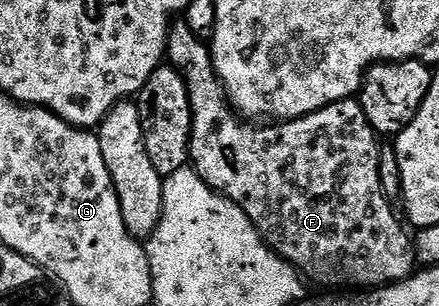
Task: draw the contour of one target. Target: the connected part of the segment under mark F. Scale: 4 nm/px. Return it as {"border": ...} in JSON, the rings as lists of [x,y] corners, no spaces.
{"border":[[[176,20],[172,22],[171,36],[167,40],[166,57],[169,59],[170,65],[174,66],[175,70],[185,80],[185,84],[187,85],[187,92],[191,95],[191,156],[189,159],[190,165],[201,176],[201,180],[205,180],[205,184],[209,184],[209,188],[213,188],[219,194],[224,194],[226,198],[229,199],[229,201],[231,201],[233,204],[237,204],[243,209],[243,211],[245,212],[245,216],[249,216],[249,220],[257,228],[257,232],[264,238],[264,240],[267,242],[267,245],[270,246],[276,254],[281,255],[281,257],[283,257],[283,259],[285,259],[285,261],[287,261],[290,266],[295,267],[295,269],[303,275],[304,279],[311,281],[312,278],[312,280],[315,281],[316,284],[319,286],[355,286],[351,288],[378,288],[380,286],[389,286],[393,282],[404,282],[406,278],[411,277],[413,271],[416,269],[417,266],[413,238],[410,233],[407,235],[406,232],[403,231],[404,223],[401,221],[400,215],[397,213],[397,210],[397,215],[395,215],[395,210],[393,207],[391,207],[394,206],[392,199],[387,198],[385,196],[385,192],[381,188],[381,160],[379,159],[379,147],[381,145],[381,138],[380,135],[376,134],[375,129],[373,129],[372,126],[369,124],[369,120],[367,119],[367,117],[365,116],[365,112],[363,111],[363,105],[360,104],[359,101],[357,101],[355,98],[346,98],[345,100],[334,102],[333,104],[329,104],[325,108],[321,108],[317,112],[306,114],[305,116],[301,116],[300,118],[288,118],[286,120],[279,120],[276,121],[274,124],[256,124],[254,121],[244,120],[242,117],[240,117],[240,115],[235,113],[235,107],[231,105],[231,102],[227,98],[227,93],[225,92],[225,88],[223,87],[223,81],[219,79],[219,77],[217,76],[217,72],[215,71],[215,65],[213,64],[213,60],[211,59],[210,45],[208,45],[208,43],[204,41],[204,39],[193,36],[193,32],[189,32],[189,24],[185,20]]]}

